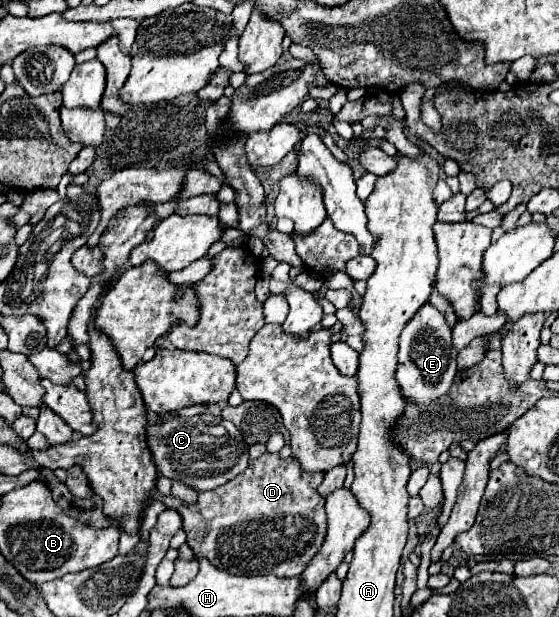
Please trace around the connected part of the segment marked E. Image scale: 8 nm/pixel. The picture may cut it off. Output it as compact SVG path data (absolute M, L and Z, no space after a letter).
M425 304L409 322L409 326L405 326L405 330L401 332L397 384L405 400L419 408L425 408L433 400L445 396L457 374L455 356L457 350L453 350L451 346L451 328L447 326L443 314L431 304Z

